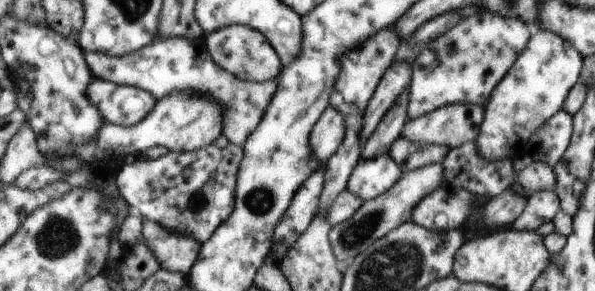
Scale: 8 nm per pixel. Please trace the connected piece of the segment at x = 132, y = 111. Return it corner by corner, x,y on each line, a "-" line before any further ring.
95,78
88,85
86,95
97,106
105,122
122,127
136,125
157,105
149,91

